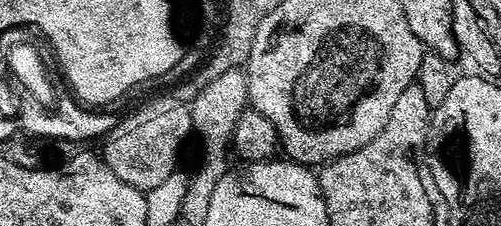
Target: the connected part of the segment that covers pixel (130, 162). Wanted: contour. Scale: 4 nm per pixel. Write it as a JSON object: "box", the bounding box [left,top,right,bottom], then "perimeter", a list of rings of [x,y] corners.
{"box":[101,97,192,191],"perimeter":[[[155,97],[152,101],[145,102],[136,113],[129,114],[124,121],[122,118],[115,128],[106,134],[107,146],[101,149],[101,156],[113,171],[113,175],[117,175],[117,179],[121,179],[138,189],[148,191],[164,182],[169,178],[171,172],[180,168],[179,152],[182,151],[187,136],[190,138],[192,133],[191,107],[186,100],[183,102],[178,101],[175,97]]]}

